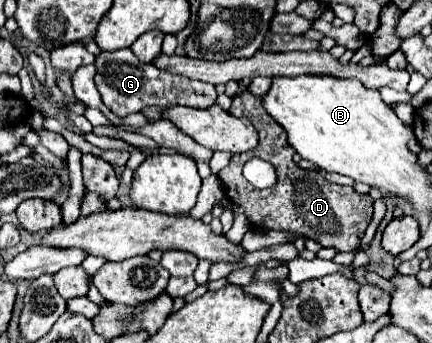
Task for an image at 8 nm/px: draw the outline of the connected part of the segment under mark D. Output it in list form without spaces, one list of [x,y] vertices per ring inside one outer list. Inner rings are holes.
[[[245,90],[245,92],[233,96],[233,104],[231,104],[229,112],[233,116],[247,116],[259,132],[259,148],[255,148],[251,152],[235,154],[231,164],[217,174],[227,188],[229,200],[233,204],[239,204],[245,210],[245,216],[249,218],[249,222],[263,230],[297,232],[297,234],[303,234],[303,236],[323,244],[325,248],[335,248],[339,252],[355,250],[365,234],[365,228],[371,222],[373,198],[369,194],[359,196],[351,186],[339,186],[339,184],[327,182],[325,176],[321,176],[321,172],[317,172],[317,170],[299,168],[293,162],[295,150],[287,142],[287,132],[283,132],[281,124],[277,124],[271,116],[267,116],[267,112],[263,112],[261,96],[255,96],[249,90]],[[255,156],[271,162],[277,168],[279,182],[273,188],[257,190],[243,178],[243,174],[241,174],[243,164]]]

